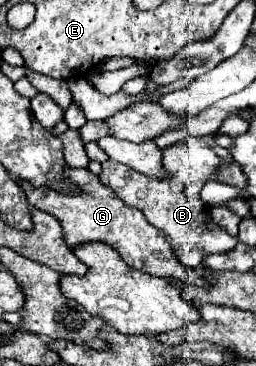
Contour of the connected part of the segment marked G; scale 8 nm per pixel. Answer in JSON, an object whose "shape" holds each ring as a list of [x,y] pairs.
{"shape":[[[66,167],[66,175],[78,185],[78,193],[74,195],[64,195],[58,193],[50,187],[30,187],[26,185],[26,181],[20,181],[20,187],[26,193],[26,201],[28,205],[46,211],[50,215],[54,215],[60,225],[62,225],[62,233],[64,233],[64,241],[70,249],[74,249],[76,245],[82,243],[90,243],[90,241],[102,241],[110,247],[114,247],[122,261],[138,271],[144,271],[148,275],[156,275],[156,277],[186,277],[186,269],[184,265],[178,261],[176,253],[172,251],[170,243],[162,237],[162,233],[152,227],[146,217],[142,217],[142,213],[138,213],[138,209],[132,209],[128,205],[122,205],[122,199],[110,191],[108,187],[104,187],[98,179],[98,175],[90,173],[88,169],[70,169]]]}

